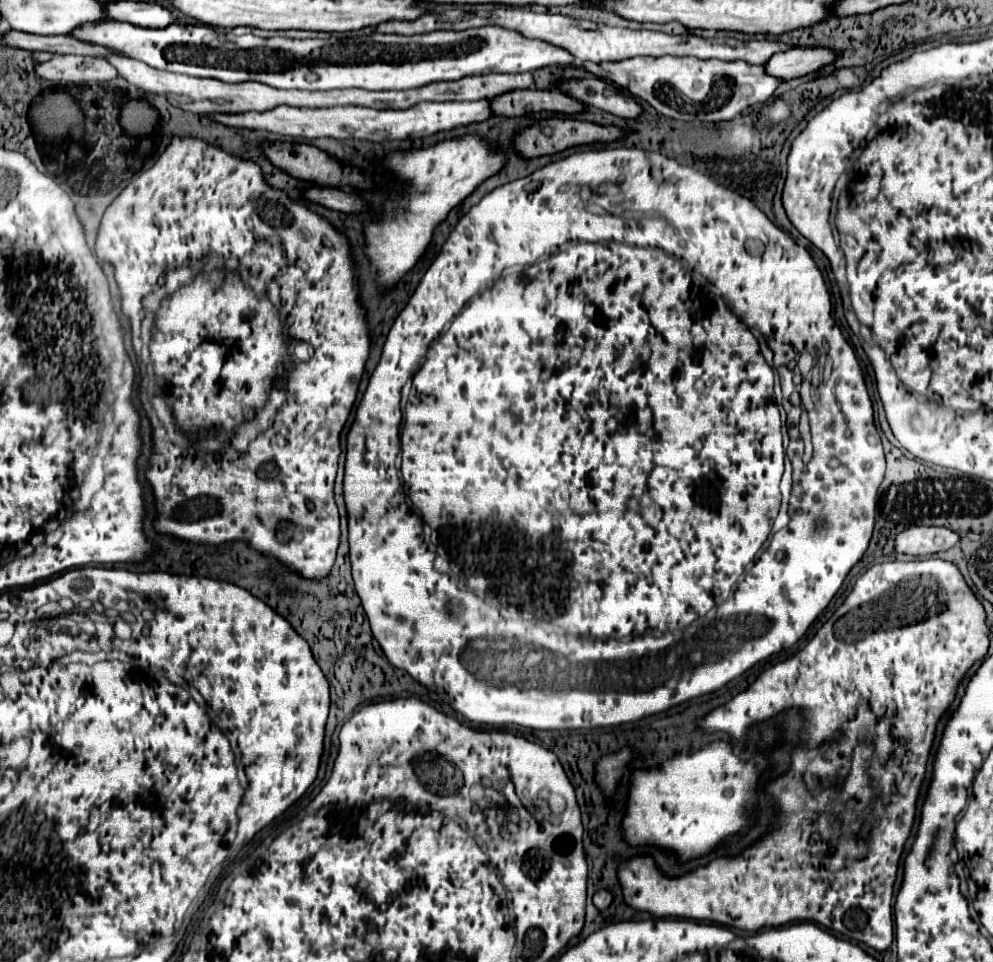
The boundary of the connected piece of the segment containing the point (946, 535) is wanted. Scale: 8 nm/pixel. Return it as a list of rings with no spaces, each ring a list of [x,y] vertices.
[[[913,526],[903,530],[895,538],[895,552],[929,556],[943,550],[949,550],[959,544],[959,538],[953,530],[941,526]]]

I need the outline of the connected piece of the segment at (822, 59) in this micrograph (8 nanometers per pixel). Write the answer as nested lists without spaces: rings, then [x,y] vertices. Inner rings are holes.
[[[793,48],[793,50],[777,52],[775,56],[771,56],[767,64],[763,64],[763,68],[765,68],[765,74],[777,80],[791,80],[791,78],[805,76],[809,72],[815,72],[827,62],[833,62],[833,58],[835,58],[835,52],[831,50]]]

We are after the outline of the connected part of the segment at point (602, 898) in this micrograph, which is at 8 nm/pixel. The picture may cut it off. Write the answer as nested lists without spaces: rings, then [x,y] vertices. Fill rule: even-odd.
[[[600,888],[593,896],[593,903],[600,911],[605,910],[612,903],[611,892],[605,888]]]

